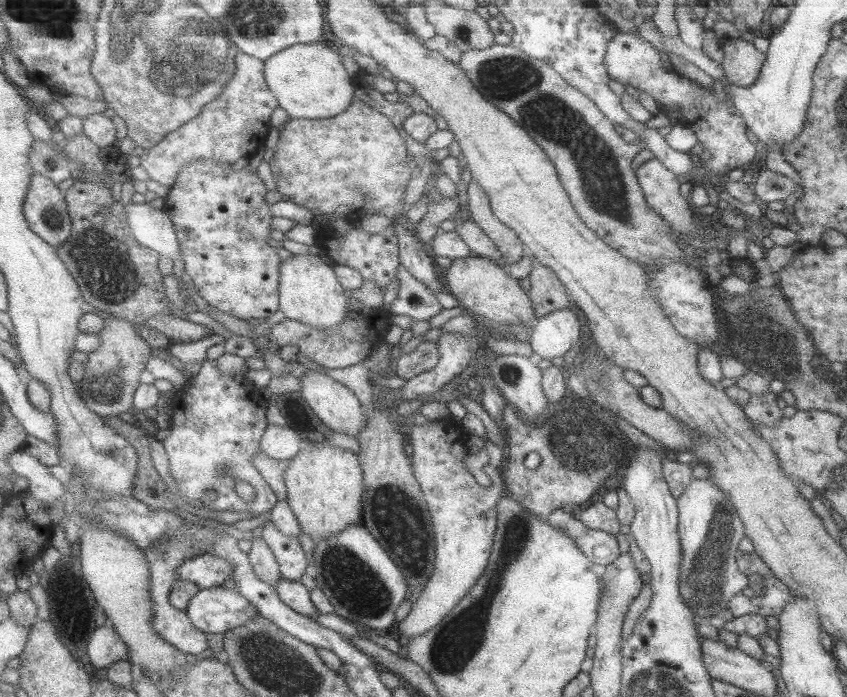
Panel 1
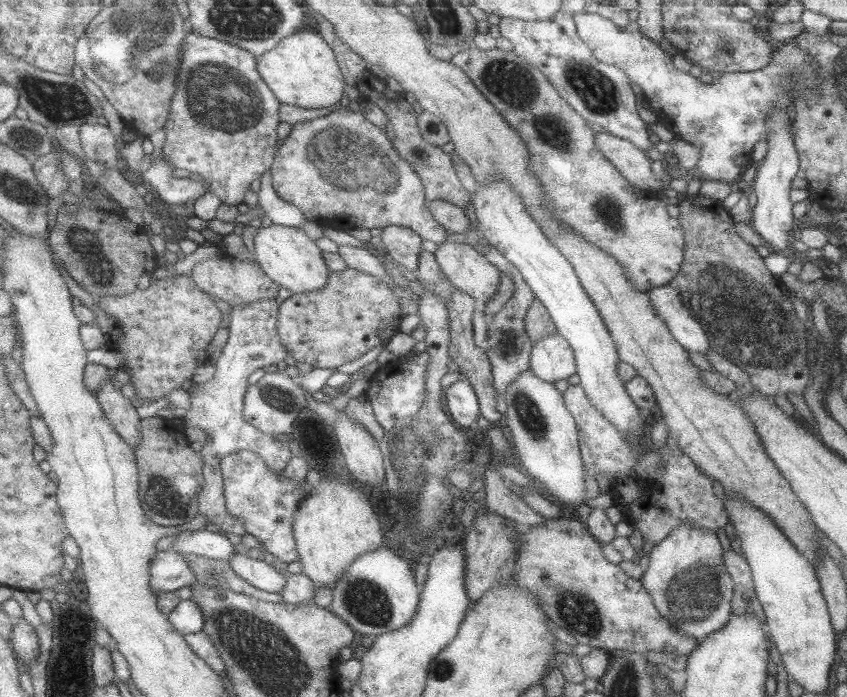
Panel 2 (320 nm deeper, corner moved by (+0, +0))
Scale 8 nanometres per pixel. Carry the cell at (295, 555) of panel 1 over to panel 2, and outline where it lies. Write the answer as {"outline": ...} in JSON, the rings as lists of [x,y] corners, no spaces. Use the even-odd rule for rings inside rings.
{"outline":[[[238,450],[222,460],[222,473],[224,474],[224,496],[228,512],[236,516],[243,523],[247,533],[256,537],[261,544],[273,554],[274,558],[279,558],[283,562],[295,562],[300,560],[297,539],[294,526],[296,523],[296,514],[300,506],[310,493],[309,483],[303,481],[291,481],[285,472],[278,473],[274,471],[266,460],[256,452],[248,450]]]}

